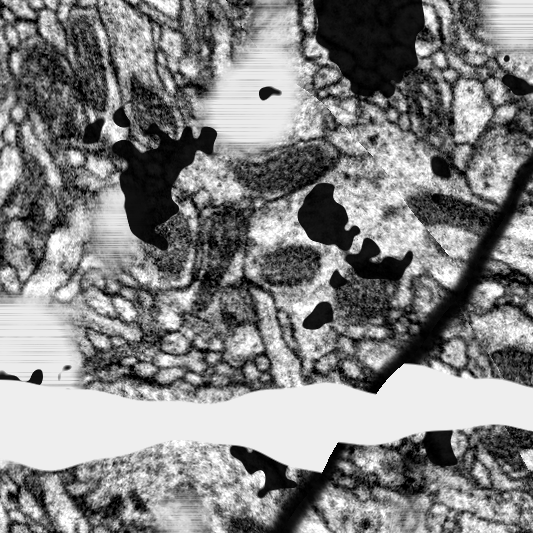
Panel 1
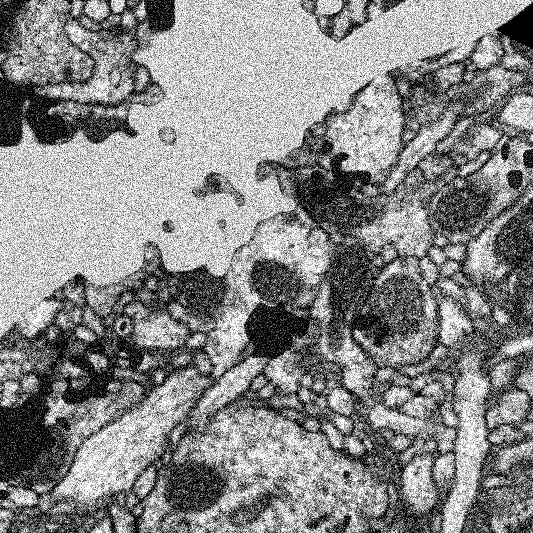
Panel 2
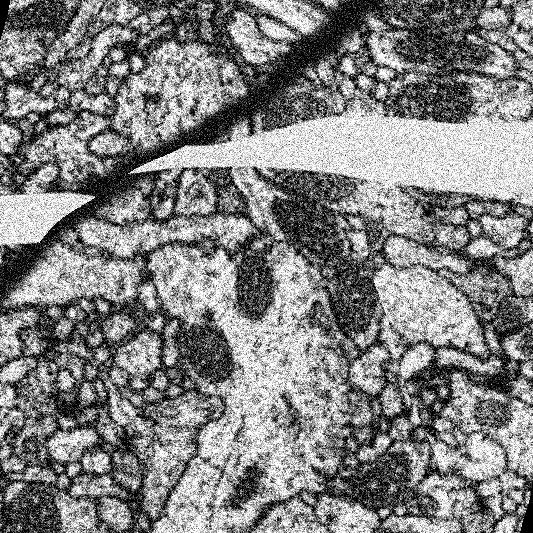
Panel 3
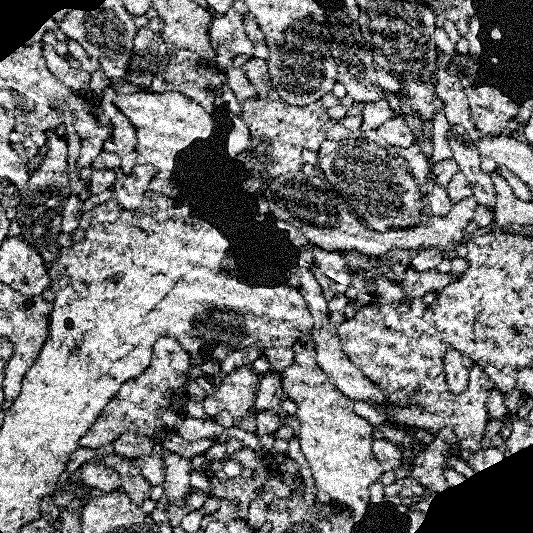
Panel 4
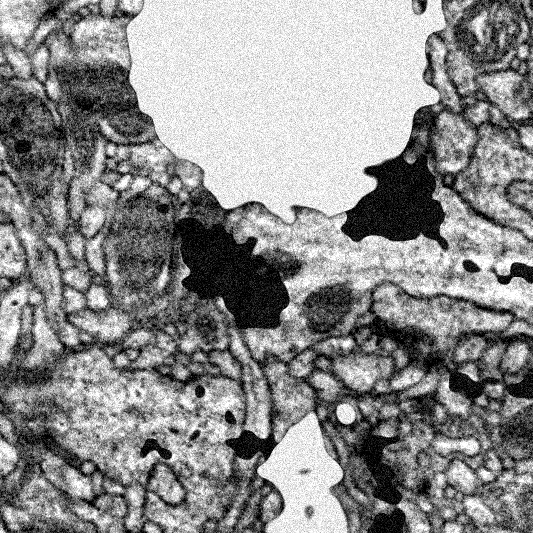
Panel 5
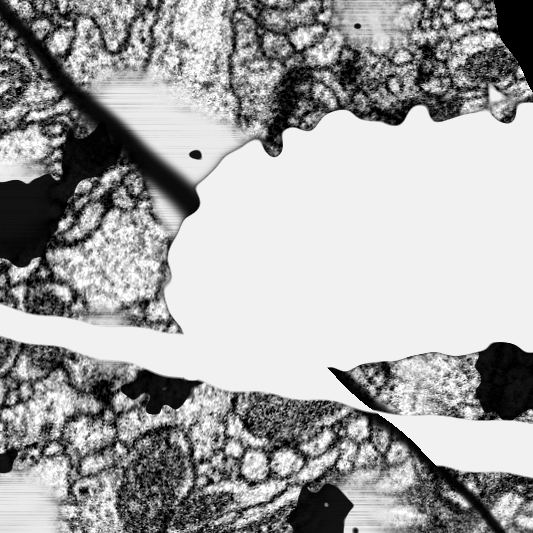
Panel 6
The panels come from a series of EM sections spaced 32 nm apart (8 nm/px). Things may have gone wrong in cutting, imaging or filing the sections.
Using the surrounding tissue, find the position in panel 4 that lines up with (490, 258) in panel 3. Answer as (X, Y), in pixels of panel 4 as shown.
(211, 56)

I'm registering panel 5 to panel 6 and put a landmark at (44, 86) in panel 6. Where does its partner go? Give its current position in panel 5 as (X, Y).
(469, 72)

